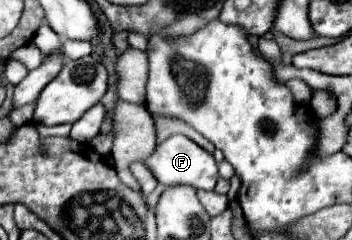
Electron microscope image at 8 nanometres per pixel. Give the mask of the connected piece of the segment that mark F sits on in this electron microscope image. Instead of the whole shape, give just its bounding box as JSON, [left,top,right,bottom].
[145,134,219,190]

